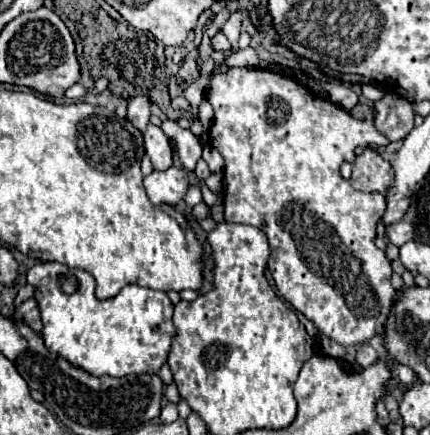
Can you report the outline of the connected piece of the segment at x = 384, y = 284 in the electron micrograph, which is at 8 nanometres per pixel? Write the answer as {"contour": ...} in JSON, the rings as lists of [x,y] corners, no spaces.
{"contour":[[[233,67],[225,75],[211,79],[207,101],[215,111],[209,143],[223,155],[225,165],[225,219],[265,231],[271,243],[269,271],[281,297],[339,345],[359,345],[381,335],[389,307],[395,301],[391,261],[373,243],[375,225],[385,213],[385,197],[355,191],[341,177],[339,167],[343,161],[353,161],[355,147],[369,145],[369,141],[387,141],[387,137],[375,129],[371,119],[359,121],[351,117],[349,111],[329,99],[321,99],[309,87],[279,71]]]}

